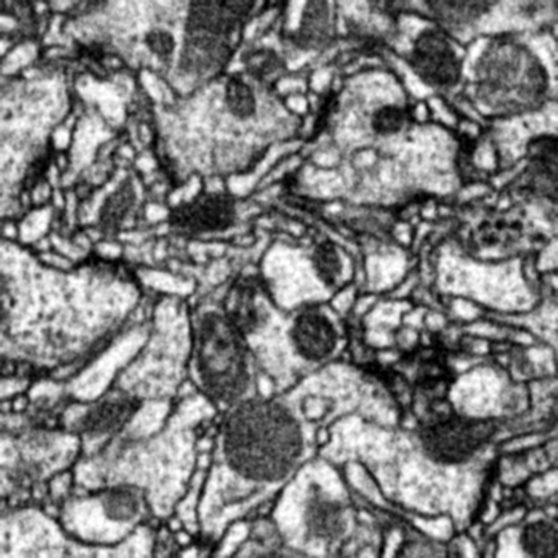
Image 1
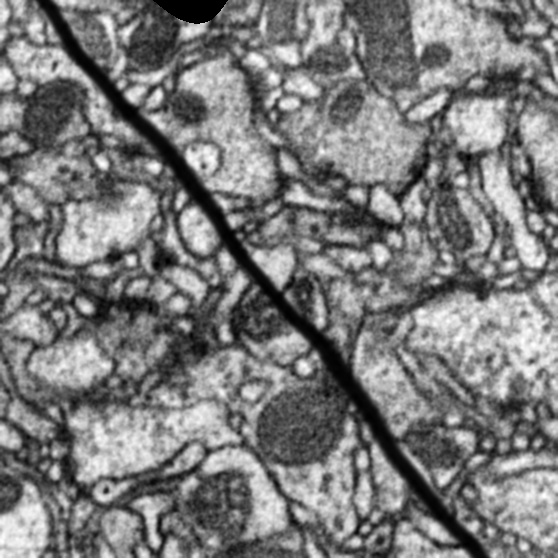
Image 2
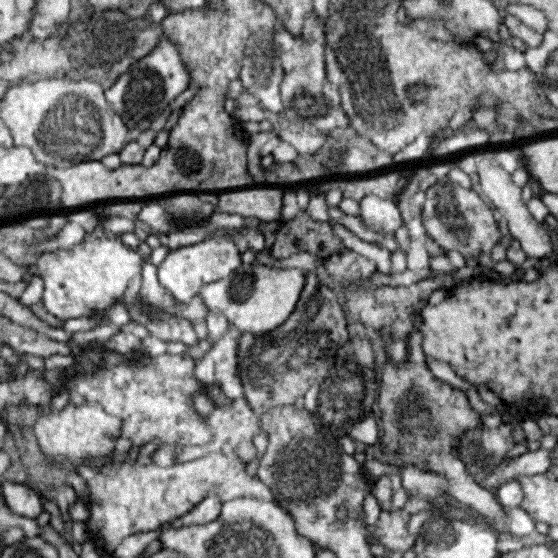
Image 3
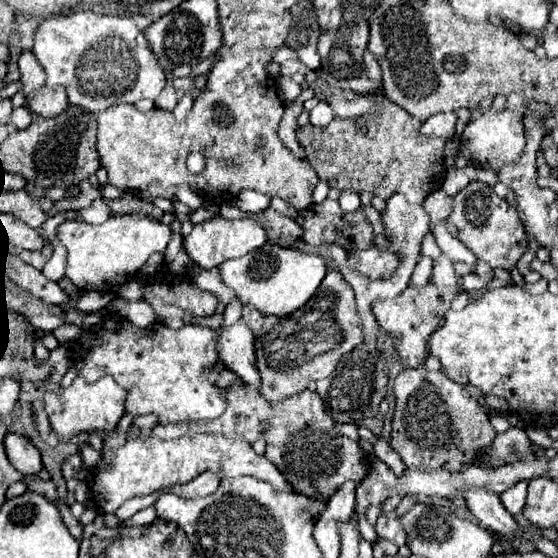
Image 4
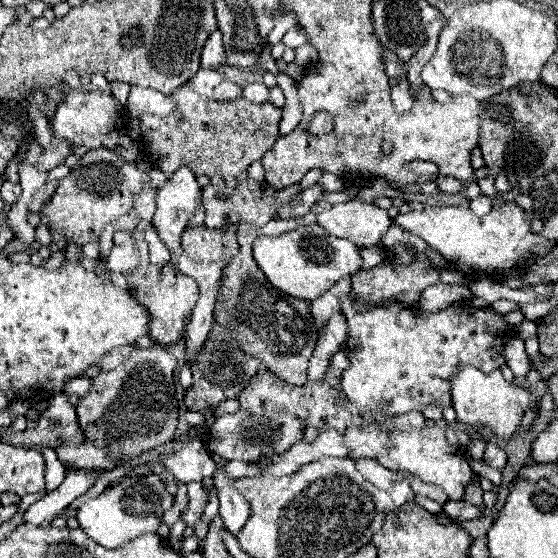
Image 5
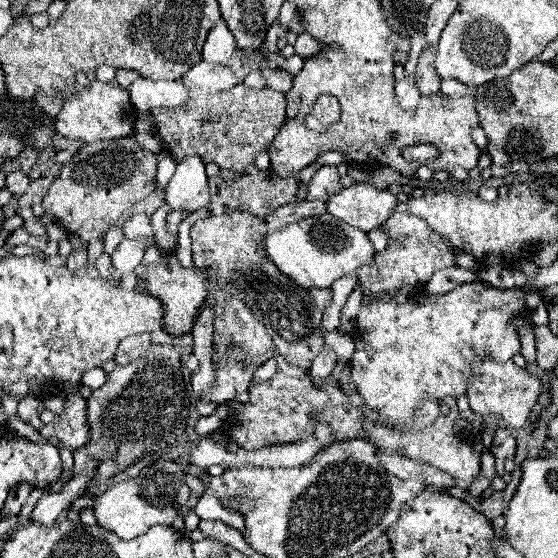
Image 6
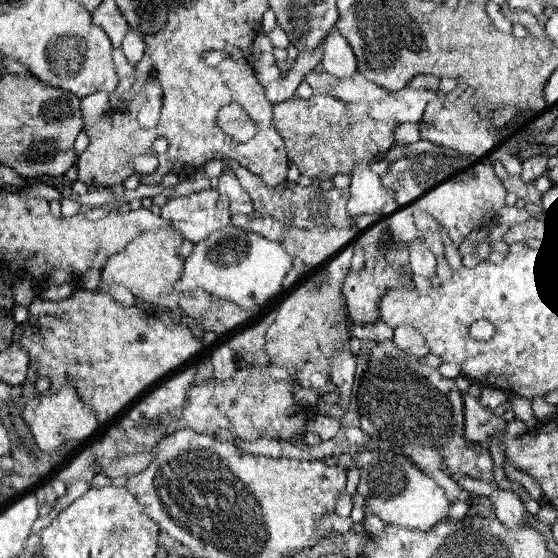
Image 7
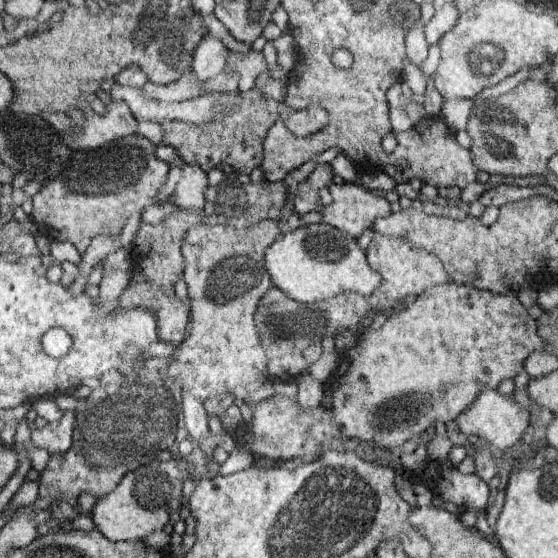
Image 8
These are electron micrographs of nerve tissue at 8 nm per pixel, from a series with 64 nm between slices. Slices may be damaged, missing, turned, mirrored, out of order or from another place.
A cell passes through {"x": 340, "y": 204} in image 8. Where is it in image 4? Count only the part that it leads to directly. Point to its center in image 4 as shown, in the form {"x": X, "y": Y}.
{"x": 210, "y": 243}

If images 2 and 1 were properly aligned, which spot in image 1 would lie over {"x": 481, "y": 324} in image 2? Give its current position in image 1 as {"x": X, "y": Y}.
{"x": 76, "y": 297}

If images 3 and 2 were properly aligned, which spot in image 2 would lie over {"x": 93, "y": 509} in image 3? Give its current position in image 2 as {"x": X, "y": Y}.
{"x": 73, "y": 445}

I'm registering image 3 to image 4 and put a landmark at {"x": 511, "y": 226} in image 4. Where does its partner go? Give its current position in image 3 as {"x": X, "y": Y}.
{"x": 482, "y": 214}

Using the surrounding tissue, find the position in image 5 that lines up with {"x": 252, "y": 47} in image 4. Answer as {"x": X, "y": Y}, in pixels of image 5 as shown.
{"x": 333, "y": 30}

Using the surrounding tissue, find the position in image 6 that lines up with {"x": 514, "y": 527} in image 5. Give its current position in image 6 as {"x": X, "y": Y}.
{"x": 528, "y": 512}

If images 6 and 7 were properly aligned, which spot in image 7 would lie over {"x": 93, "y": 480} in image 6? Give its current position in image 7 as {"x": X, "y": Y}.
{"x": 456, "y": 473}

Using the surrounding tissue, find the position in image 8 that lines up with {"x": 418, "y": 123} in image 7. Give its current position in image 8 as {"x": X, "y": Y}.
{"x": 132, "y": 121}

